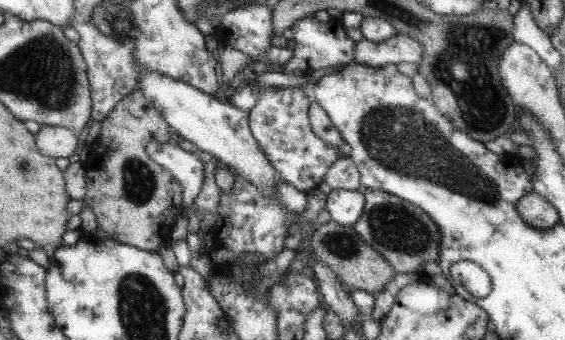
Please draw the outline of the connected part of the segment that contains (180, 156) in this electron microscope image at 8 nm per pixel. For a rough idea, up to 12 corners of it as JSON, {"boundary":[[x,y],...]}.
{"boundary":[[150,142],[147,154],[183,187],[183,208],[195,206],[205,182],[196,152]]}

